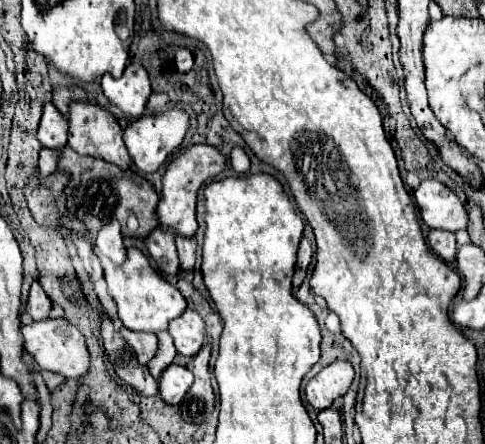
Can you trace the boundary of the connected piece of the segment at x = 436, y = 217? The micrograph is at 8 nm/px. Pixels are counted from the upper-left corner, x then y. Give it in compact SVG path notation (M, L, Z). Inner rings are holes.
M423 179L413 191L421 219L431 229L457 231L467 227L467 211L457 195L435 179Z

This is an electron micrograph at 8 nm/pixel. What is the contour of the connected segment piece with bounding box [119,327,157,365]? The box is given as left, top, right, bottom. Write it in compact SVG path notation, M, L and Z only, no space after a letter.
M123 327L119 329L119 333L133 347L139 363L145 365L155 355L155 351L157 351L157 335L155 333L135 333L135 331L123 329Z

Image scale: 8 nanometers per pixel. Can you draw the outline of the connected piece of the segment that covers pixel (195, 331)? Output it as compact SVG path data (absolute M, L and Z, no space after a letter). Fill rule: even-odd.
M187 309L181 317L171 321L169 335L173 337L173 345L179 355L195 357L195 353L199 353L207 341L205 321L197 311Z

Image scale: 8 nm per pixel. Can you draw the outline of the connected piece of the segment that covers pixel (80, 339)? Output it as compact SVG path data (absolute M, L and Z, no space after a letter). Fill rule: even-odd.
M67 319L33 321L29 325L23 325L21 333L25 339L25 351L33 355L35 363L41 369L59 373L63 377L73 377L73 379L79 379L89 369L89 353L85 347L85 337Z

